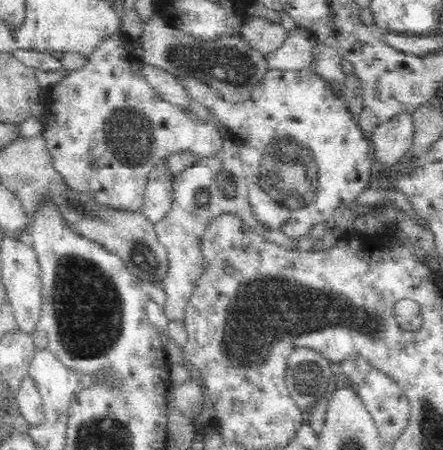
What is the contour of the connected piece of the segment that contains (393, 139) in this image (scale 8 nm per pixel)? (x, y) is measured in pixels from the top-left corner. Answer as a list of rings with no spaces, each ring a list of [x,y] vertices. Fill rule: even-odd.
[[[399,111],[395,116],[382,121],[374,131],[370,133],[373,147],[376,150],[376,158],[386,166],[398,163],[399,159],[409,149],[414,140],[416,123],[414,111]]]

